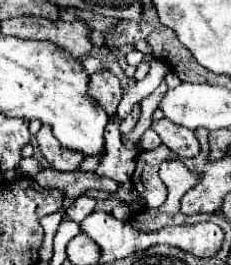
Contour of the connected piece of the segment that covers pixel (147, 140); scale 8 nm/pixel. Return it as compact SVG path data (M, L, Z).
M147 129L141 137L141 143L139 143L139 149L157 149L161 145L161 139L159 135L153 131L153 129Z

